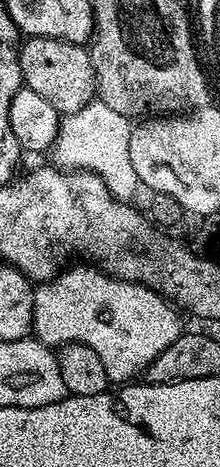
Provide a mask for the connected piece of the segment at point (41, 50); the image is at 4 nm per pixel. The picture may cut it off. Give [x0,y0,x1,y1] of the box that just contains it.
[20,37,96,115]

